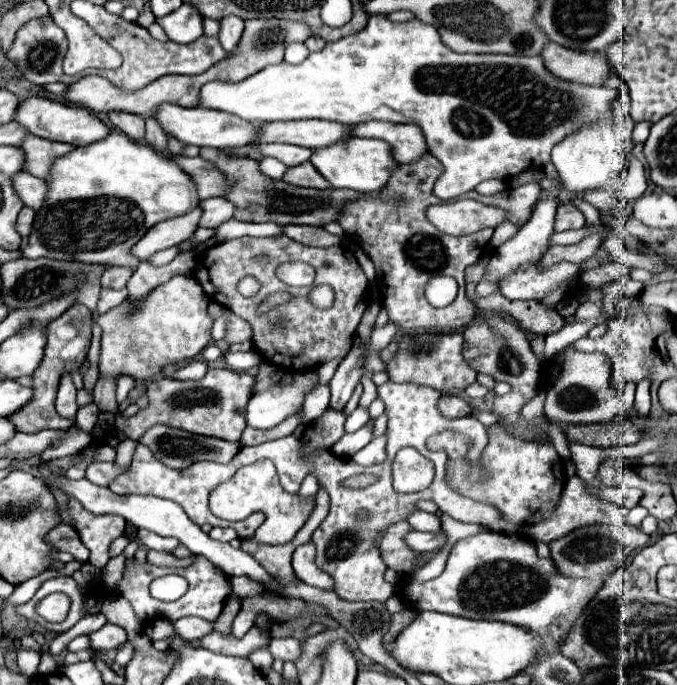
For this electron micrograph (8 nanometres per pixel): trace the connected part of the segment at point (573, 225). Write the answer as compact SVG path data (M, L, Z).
M562 203L556 211L556 225L554 231L570 231L570 229L582 229L586 225L584 215L572 205L572 203Z

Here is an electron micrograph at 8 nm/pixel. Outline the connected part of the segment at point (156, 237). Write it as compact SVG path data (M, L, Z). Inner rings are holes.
M196 207L194 211L182 217L160 221L148 229L148 233L130 249L130 253L138 261L148 261L154 253L174 247L178 243L184 243L196 231L198 219L200 219L200 209Z

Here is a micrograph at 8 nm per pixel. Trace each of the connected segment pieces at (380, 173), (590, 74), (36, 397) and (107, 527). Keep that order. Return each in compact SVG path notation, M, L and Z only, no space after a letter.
M348 137L328 147L314 149L310 163L324 175L324 179L332 187L354 189L359 193L370 193L370 191L382 189L388 181L388 175L392 173L392 167L396 167L396 161L392 159L388 151L388 143L378 141L378 139L362 139L362 137L352 137L352 139Z
M548 43L542 49L542 59L554 77L582 85L602 85L610 71L610 63L604 55L568 51L556 43Z
M76 305L72 307L72 311L66 311L60 319L52 321L48 325L46 331L46 347L44 347L44 359L40 361L38 369L32 373L32 399L18 409L16 413L12 413L8 417L8 421L14 423L16 431L28 433L28 429L34 429L36 433L42 429L68 429L74 421L72 419L64 419L56 413L54 409L54 399L56 399L56 389L58 389L58 381L60 375L64 371L72 371L74 385L78 390L83 388L83 378L80 377L78 369L82 365L82 361L88 355L88 347L90 347L90 325L92 325L92 313L84 307L84 305Z
M68 499L68 515L72 519L72 527L76 529L82 543L90 549L90 563L94 567L104 569L108 563L108 547L110 543L124 533L126 519L120 515L96 515L78 503L78 499Z

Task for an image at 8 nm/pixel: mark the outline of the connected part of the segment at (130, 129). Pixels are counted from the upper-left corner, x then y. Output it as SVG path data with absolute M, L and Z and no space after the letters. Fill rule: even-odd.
M114 111L112 115L108 115L110 121L116 125L116 129L124 135L128 135L132 141L142 143L146 129L144 129L144 119L136 117L136 115L128 115L128 113L118 113Z

